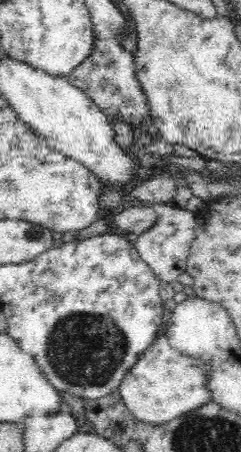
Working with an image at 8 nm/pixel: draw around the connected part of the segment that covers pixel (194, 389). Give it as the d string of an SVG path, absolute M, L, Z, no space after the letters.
M161 334L144 353L144 357L140 357L127 373L118 390L136 419L159 426L200 409L214 399L209 388L211 369L211 361L178 351L170 340Z

